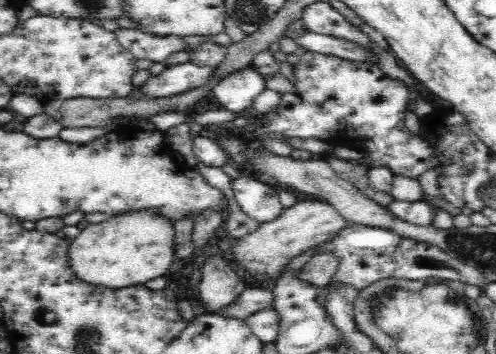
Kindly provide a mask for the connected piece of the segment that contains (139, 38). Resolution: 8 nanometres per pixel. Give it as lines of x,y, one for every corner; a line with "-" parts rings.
122,28
113,33
122,47
134,54
134,58
150,60
152,63
165,64
171,54
194,48
179,36
146,34
140,29

